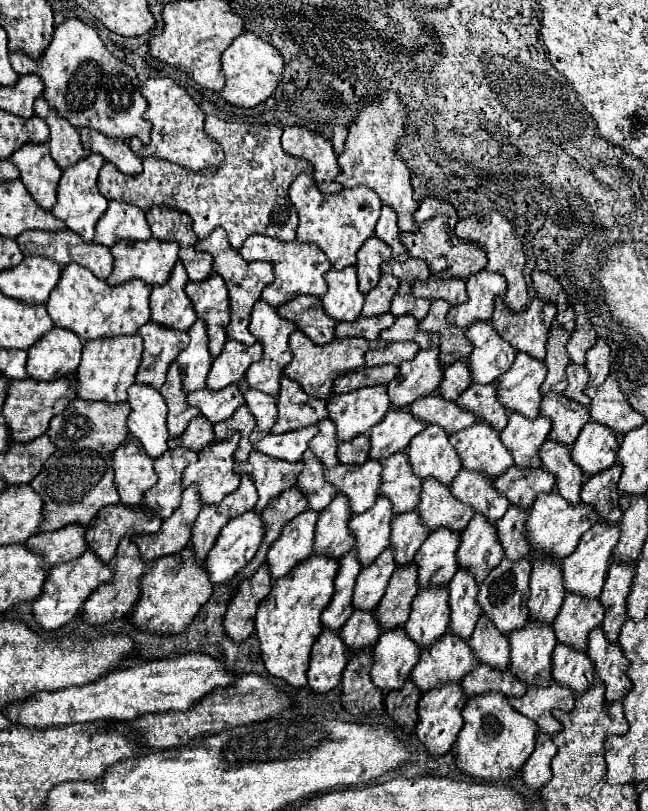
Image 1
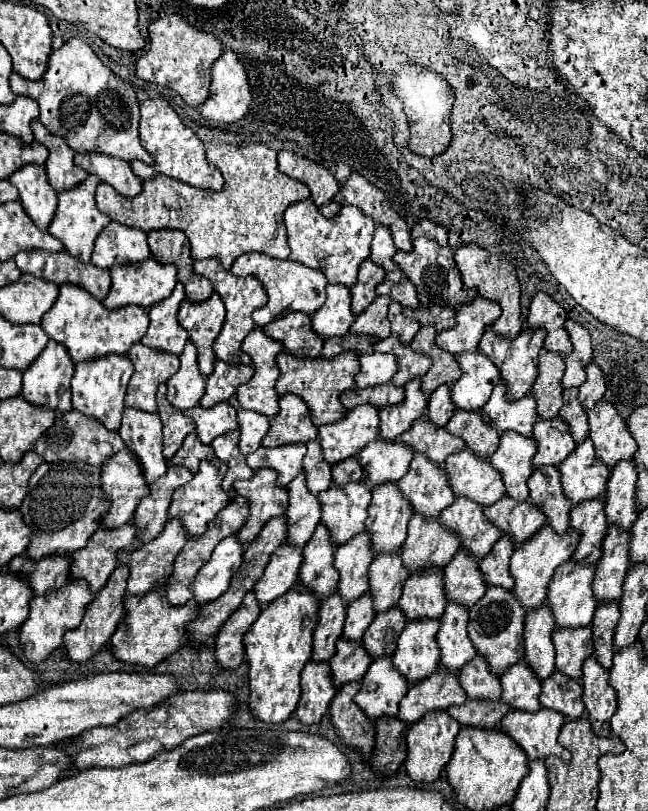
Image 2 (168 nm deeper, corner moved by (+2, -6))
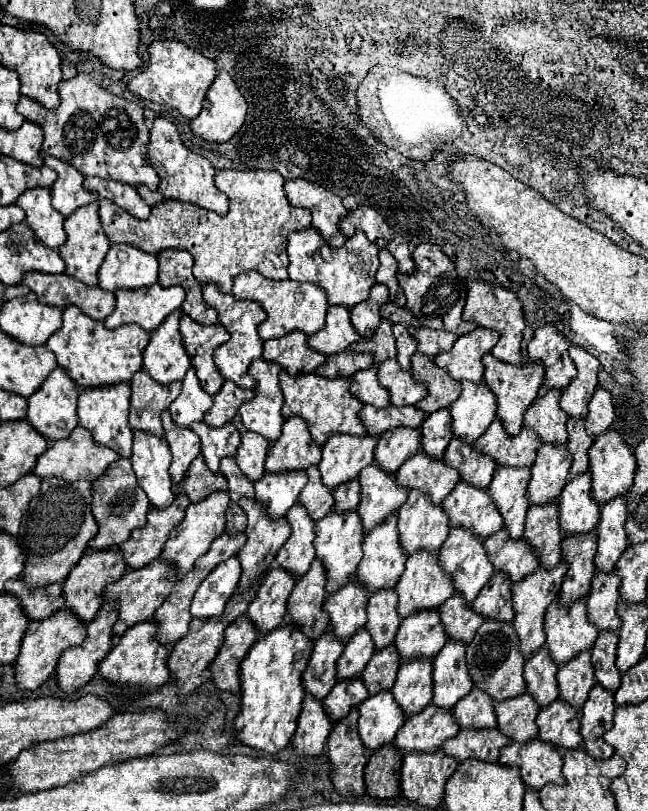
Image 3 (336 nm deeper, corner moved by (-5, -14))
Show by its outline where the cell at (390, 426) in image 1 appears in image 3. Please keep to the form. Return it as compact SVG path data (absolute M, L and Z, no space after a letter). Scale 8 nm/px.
M369 464L365 470L361 470L359 482L361 502L357 512L363 520L365 532L383 522L389 514L397 512L409 494L405 486L397 486L393 474L389 474L377 464Z

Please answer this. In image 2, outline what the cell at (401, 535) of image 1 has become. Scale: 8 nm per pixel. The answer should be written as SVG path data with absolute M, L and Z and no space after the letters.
M400 552L374 556L368 570L368 594L374 600L374 612L388 612L398 604L406 578L408 572L402 566Z

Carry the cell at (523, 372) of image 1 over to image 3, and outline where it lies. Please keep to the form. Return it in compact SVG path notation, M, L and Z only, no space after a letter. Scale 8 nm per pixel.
M495 418L485 434L473 442L473 448L479 452L485 452L497 460L497 464L503 466L531 466L537 456L537 448L541 444L541 438L533 434L533 430L521 428L519 434L511 436L507 434L505 426L499 418Z

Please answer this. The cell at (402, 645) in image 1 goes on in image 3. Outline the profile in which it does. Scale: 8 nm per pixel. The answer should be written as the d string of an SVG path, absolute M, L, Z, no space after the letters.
M377 692L359 704L359 734L369 750L393 742L397 730L405 722L405 712L399 710L391 692Z

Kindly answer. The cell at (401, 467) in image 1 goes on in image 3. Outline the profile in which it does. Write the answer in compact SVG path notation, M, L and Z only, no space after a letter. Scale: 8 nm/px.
M391 514L377 528L367 532L357 576L369 592L393 588L405 570L405 562L407 556L403 554L397 534L397 514Z

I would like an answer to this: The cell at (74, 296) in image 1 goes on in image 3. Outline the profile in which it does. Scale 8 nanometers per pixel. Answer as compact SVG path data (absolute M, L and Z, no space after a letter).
M65 306L63 326L47 340L49 350L55 352L57 364L77 382L77 386L103 386L129 382L131 376L143 368L143 350L149 344L149 334L139 326L121 326L117 330L105 328L103 322L93 322L81 314L77 306Z

